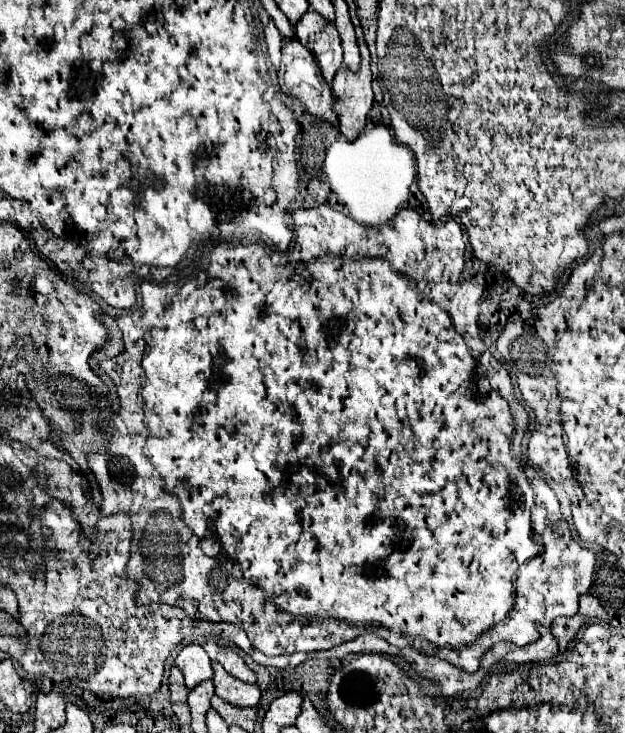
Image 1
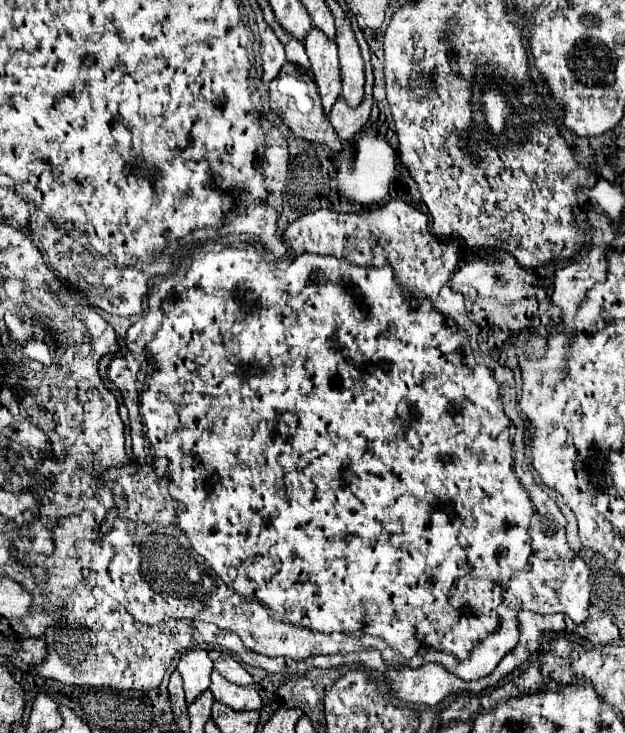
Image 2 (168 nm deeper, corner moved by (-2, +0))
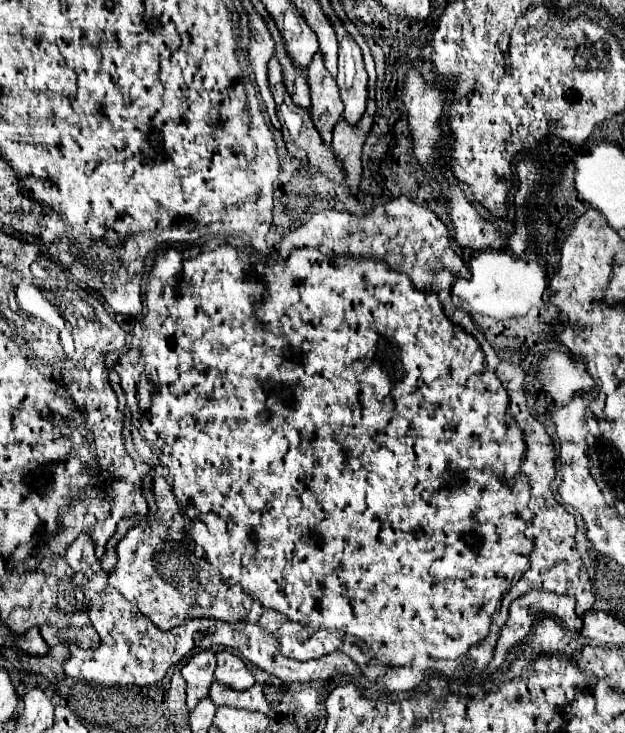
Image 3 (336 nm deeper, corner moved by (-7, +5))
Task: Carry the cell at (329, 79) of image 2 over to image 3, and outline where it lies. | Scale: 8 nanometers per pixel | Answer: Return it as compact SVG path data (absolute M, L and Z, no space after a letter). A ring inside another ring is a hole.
M318 53L308 65L308 87L312 99L312 123L316 123L316 131L320 131L320 137L328 145L332 141L332 129L336 121L340 121L344 107L336 87L336 79L326 71L324 59L320 59Z

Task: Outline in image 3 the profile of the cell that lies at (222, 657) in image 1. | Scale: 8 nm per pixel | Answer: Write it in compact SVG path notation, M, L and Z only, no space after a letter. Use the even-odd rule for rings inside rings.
M220 651L216 653L216 657L218 657L218 665L214 671L214 679L218 683L236 691L244 691L254 685L254 675L248 671L246 663L240 657L236 657L230 651Z

